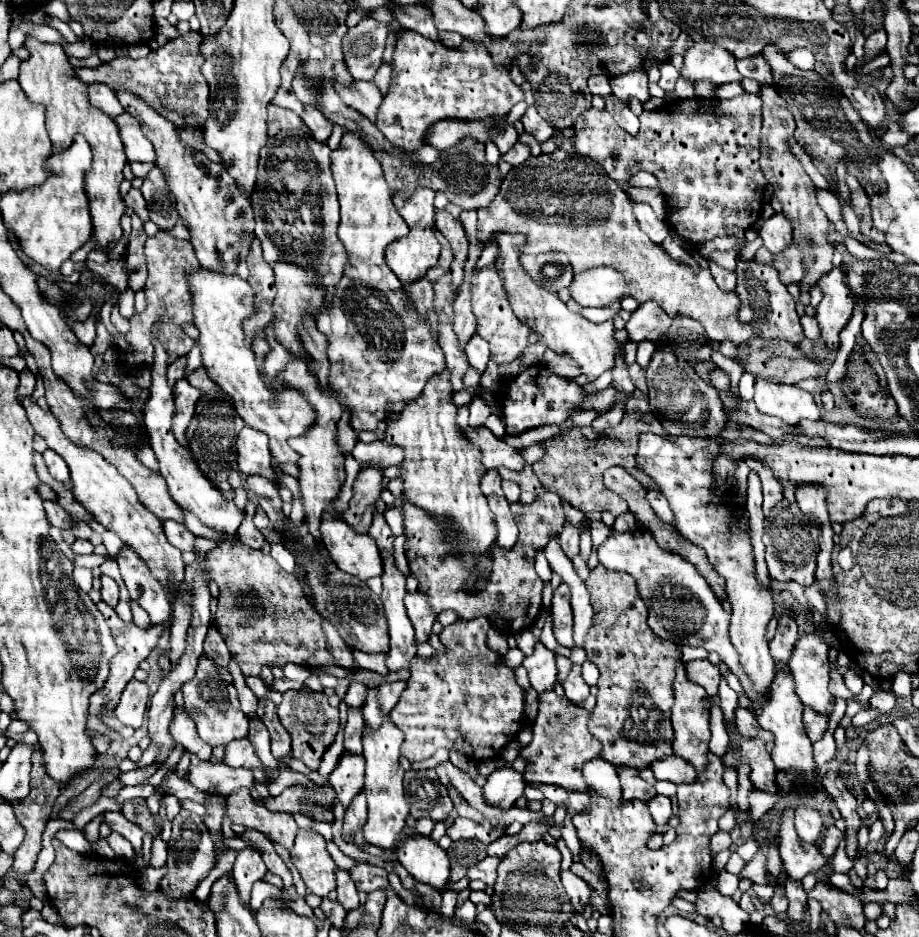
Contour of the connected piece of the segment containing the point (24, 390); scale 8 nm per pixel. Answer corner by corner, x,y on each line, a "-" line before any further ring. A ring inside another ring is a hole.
23,370
19,376
21,376
21,382
19,382
19,388
17,388
17,396
19,396
19,400
23,400
23,398
27,398
27,396
33,394
35,376
29,370

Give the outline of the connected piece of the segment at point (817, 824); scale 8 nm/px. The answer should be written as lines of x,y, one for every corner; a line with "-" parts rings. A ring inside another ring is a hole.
801,806
795,810
795,830
803,842
817,846
823,832
823,820
813,808

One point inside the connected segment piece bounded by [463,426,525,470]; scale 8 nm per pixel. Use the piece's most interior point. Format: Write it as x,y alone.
496,453

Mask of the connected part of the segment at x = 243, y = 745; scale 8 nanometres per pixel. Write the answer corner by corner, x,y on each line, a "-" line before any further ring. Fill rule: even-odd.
247,738
241,740
233,740
227,748
225,748
225,762
233,768
259,768
263,770
253,744

